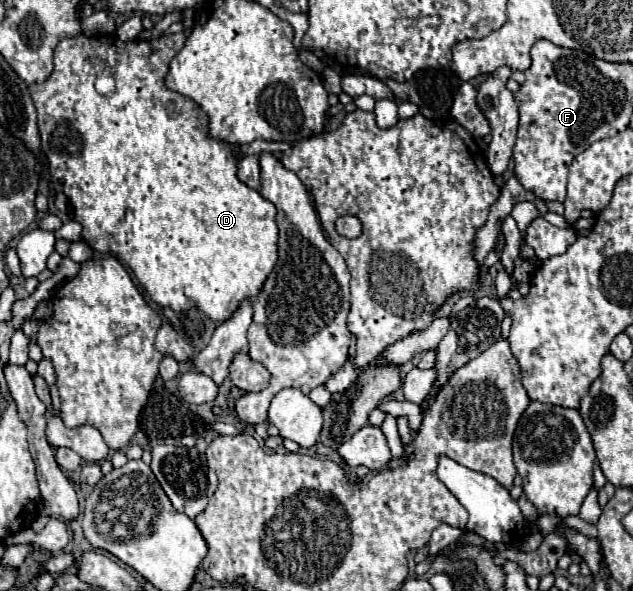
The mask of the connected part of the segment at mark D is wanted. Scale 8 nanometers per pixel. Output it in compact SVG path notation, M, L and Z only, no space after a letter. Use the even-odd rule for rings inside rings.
M191 28L179 32L179 34L165 34L157 40L135 40L135 42L121 42L115 34L109 36L77 36L77 38L65 38L55 48L55 70L53 74L41 82L31 84L29 92L37 110L37 126L39 126L39 138L41 138L41 150L45 152L49 160L49 172L56 192L62 192L67 196L75 220L83 226L83 240L97 252L115 256L123 260L141 286L145 288L147 296L159 304L167 306L175 312L183 312L189 308L199 308L207 318L215 322L225 322L231 318L231 314L239 308L239 304L249 298L253 300L259 290L263 288L263 282L271 274L275 262L277 262L277 222L275 222L275 206L265 200L257 190L245 186L237 178L237 158L231 154L225 142L215 140L209 136L209 118L207 114L189 98L167 90L165 76L169 70L171 58L183 48L183 42L187 40L187 34Z

